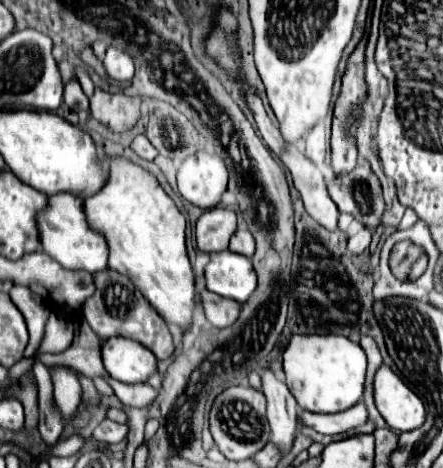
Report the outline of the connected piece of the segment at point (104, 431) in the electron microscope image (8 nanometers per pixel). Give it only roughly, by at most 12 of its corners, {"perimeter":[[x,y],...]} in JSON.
{"perimeter":[[111,420],[97,426],[103,442],[121,442],[129,428]]}

